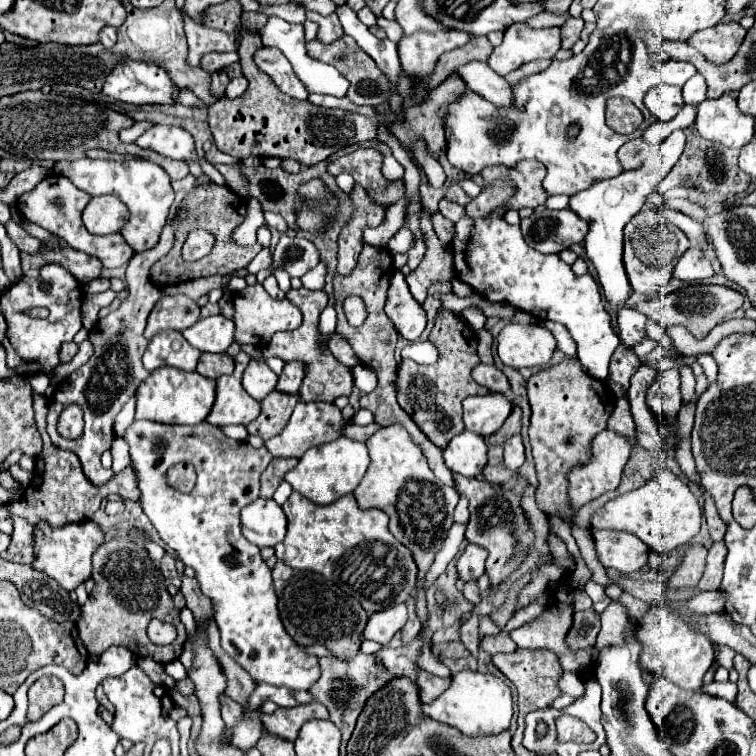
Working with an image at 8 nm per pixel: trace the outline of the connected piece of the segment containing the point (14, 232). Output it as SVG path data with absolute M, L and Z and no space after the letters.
M9 220L9 222L5 224L5 230L7 230L7 236L15 242L15 246L17 246L19 250L35 252L35 248L39 248L39 244L41 244L41 240L29 236L29 234L27 234L19 224L15 224L13 220Z

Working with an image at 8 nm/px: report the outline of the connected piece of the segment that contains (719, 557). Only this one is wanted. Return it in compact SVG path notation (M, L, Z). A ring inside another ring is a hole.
M715 542L709 548L707 568L705 568L705 574L703 574L701 582L697 584L697 588L701 592L705 592L705 590L719 590L721 576L723 576L723 560L725 560L725 554L727 554L727 548L725 548L723 542Z

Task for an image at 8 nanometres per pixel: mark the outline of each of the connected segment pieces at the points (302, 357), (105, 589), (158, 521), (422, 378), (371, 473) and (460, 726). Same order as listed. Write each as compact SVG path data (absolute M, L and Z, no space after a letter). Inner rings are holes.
M299 288L299 290L289 290L287 298L301 310L303 314L303 324L293 330L293 332L279 332L271 338L271 342L267 344L267 348L263 348L263 358L271 358L277 356L283 362L303 362L307 372L299 390L299 398L303 402L333 402L339 396L349 396L355 388L353 384L353 376L351 376L351 368L343 366L341 362L335 360L335 356L329 352L329 348L321 348L323 336L319 332L319 314L323 312L323 308L329 302L329 296L325 290L307 290L307 288Z
M123 536L107 540L93 554L93 580L95 588L89 594L89 600L81 606L79 620L75 622L79 638L85 644L89 656L99 656L109 646L123 646L131 650L135 656L151 656L159 664L173 662L181 656L185 642L185 626L179 620L179 610L175 608L171 594L167 592L165 578L159 566L149 558L147 548L141 542L131 542ZM121 602L125 602L125 606ZM153 618L171 622L177 628L177 640L173 644L151 644L151 640L147 638L147 626Z
M137 420L127 430L125 440L129 444L131 460L135 472L139 472L139 488L141 488L141 506L143 512L153 522L155 530L163 538L163 542L181 558L185 566L195 570L195 578L199 582L201 592L211 600L215 610L215 620L221 630L221 646L223 650L241 664L253 680L263 680L273 686L285 686L289 690L309 690L321 676L319 658L305 652L285 630L279 610L277 610L277 594L273 588L271 570L259 554L259 548L251 544L241 534L239 512L243 506L259 498L259 476L269 466L271 454L267 448L253 448L249 442L231 440L221 434L221 430L209 422L199 426L169 426L159 422ZM177 462L191 462L197 472L195 490L189 494L177 492L167 484L165 472Z
M439 310L435 316L435 326L429 334L439 350L439 360L429 366L421 366L409 358L399 364L397 372L397 400L399 406L415 420L415 424L425 432L425 436L439 448L445 448L453 436L463 432L461 402L475 394L487 394L489 390L479 386L471 378L471 370L479 364L477 356L477 334L467 326L467 322L453 312Z
M387 426L377 430L369 440L367 440L369 456L371 456L371 466L365 472L361 484L355 488L355 498L359 502L361 510L367 508L379 508L389 516L389 532L411 550L413 560L419 568L417 572L417 596L415 596L415 610L421 620L421 630L427 626L429 610L427 610L427 600L425 600L425 574L429 572L435 554L441 550L447 530L453 524L453 510L459 502L459 494L455 488L447 488L435 474L431 472L427 458L423 456L421 448L411 442L409 434L405 432L403 426Z
M461 670L451 678L451 686L441 696L437 696L431 704L423 704L423 714L431 720L451 724L465 736L499 734L509 728L513 716L511 690L501 678L495 678L493 674Z

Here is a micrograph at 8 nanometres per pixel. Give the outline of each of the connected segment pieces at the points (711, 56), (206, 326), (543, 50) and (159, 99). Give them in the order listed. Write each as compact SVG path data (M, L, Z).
M719 22L717 26L695 32L687 42L713 64L723 64L735 56L747 30L739 22Z
M221 314L201 318L195 326L183 332L187 342L201 352L225 352L233 342L233 334L235 334L233 320Z
M525 22L511 24L505 30L503 42L493 50L491 58L487 60L489 66L507 76L507 72L519 68L525 62L539 60L539 58L553 58L555 52L561 48L561 28L531 28Z
M121 60L107 76L101 94L125 104L175 104L175 82L163 66L139 60Z

